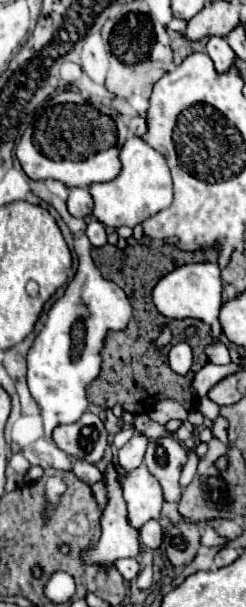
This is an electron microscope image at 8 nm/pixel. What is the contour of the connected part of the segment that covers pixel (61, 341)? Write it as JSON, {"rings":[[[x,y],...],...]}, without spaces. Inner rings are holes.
{"rings":[[[82,235],[82,237],[76,239],[74,249],[76,249],[76,255],[78,255],[78,271],[76,271],[74,279],[68,283],[64,295],[62,295],[62,297],[60,297],[60,299],[50,307],[50,311],[48,311],[48,319],[46,319],[46,323],[44,323],[44,329],[36,335],[36,339],[34,339],[34,343],[32,343],[30,351],[28,351],[28,387],[30,387],[30,393],[32,393],[32,397],[36,399],[36,403],[38,403],[38,407],[40,407],[42,421],[44,421],[44,431],[46,431],[46,439],[48,439],[50,443],[54,443],[54,439],[52,439],[52,431],[54,431],[54,427],[58,427],[58,425],[62,425],[62,423],[74,423],[74,421],[78,421],[78,419],[84,415],[84,411],[86,411],[86,407],[88,407],[86,387],[88,387],[88,385],[98,377],[98,373],[100,373],[100,363],[102,363],[102,355],[100,355],[100,353],[102,353],[102,347],[104,347],[106,335],[108,335],[108,331],[122,331],[122,329],[126,329],[128,319],[130,319],[130,315],[132,315],[132,307],[130,307],[130,301],[128,301],[126,293],[124,293],[116,283],[104,279],[102,273],[100,273],[100,269],[96,269],[94,261],[92,261],[92,257],[90,257],[90,249],[92,249],[92,245],[90,245],[90,241],[88,241],[86,235]],[[74,327],[76,327],[76,331],[80,331],[80,337],[76,337],[76,339],[74,339]]]}

